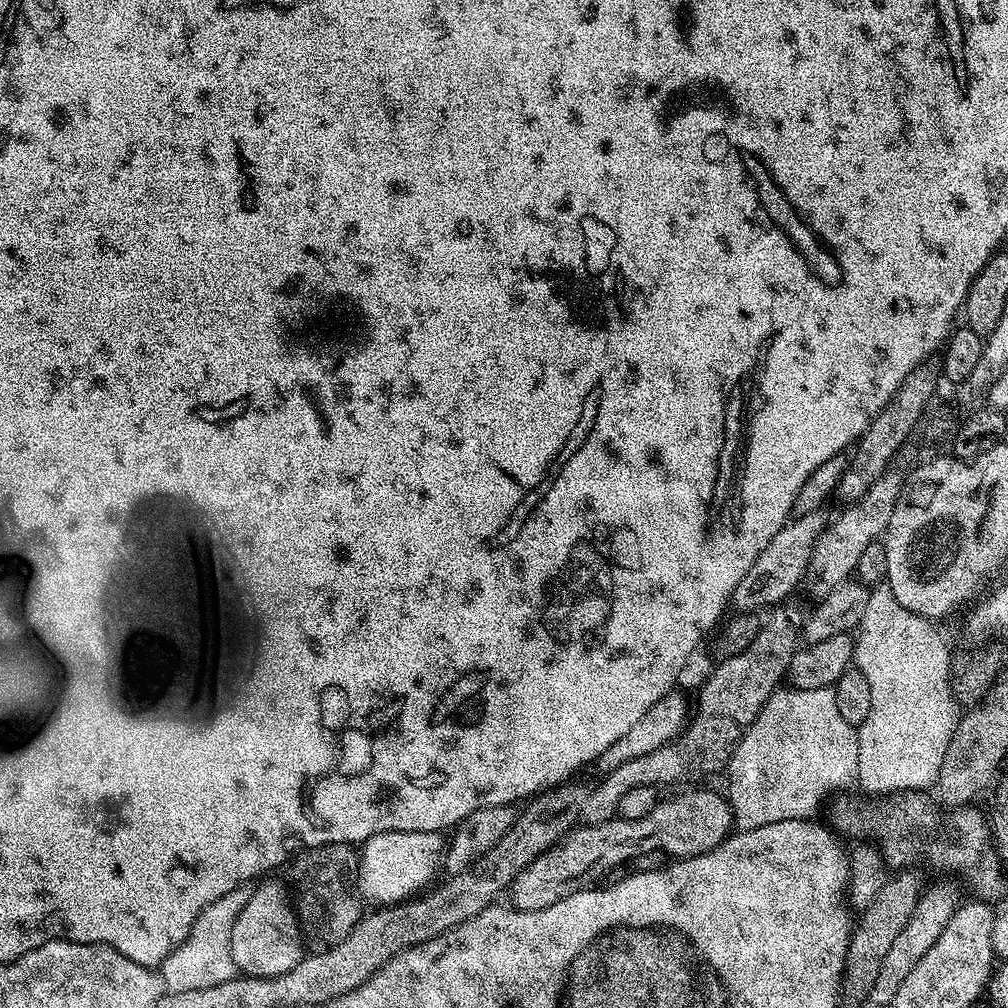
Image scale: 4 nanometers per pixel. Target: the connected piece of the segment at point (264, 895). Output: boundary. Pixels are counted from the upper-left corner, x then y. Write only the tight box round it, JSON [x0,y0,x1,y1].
[230,878,306,976]

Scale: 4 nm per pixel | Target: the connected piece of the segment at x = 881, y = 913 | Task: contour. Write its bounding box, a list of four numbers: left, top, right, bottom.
[842,870,922,1001]

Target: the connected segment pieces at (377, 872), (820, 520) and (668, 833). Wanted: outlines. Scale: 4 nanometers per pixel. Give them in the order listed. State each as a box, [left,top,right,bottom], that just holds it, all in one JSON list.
[[360,831,447,904],[732,508,830,613],[510,788,733,912]]

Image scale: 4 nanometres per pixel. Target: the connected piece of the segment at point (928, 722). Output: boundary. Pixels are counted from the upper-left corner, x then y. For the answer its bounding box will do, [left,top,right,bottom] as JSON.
[853,581,960,796]

